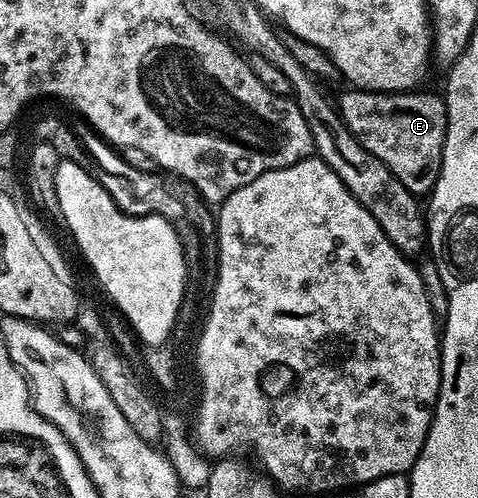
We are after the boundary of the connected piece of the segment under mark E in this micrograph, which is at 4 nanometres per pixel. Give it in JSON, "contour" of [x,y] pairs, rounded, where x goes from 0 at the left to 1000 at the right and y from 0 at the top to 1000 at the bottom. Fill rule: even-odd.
{"contour":[[[772,179],[726,181],[707,201],[711,237],[724,255],[862,388],[902,390],[921,349],[925,303],[937,253],[937,225],[927,193],[889,183],[849,187],[778,187]]]}

